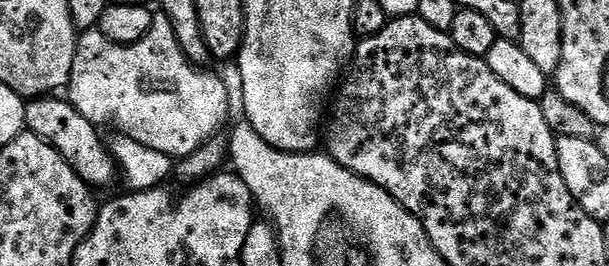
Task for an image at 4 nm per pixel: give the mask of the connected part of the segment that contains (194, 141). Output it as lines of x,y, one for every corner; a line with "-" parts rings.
154,16
152,29
133,44
117,44
98,31
90,32
86,37
89,37
86,41
84,38
77,42
73,70
67,76
67,100
79,111
79,115
98,127
117,120
117,129
122,134
172,159
192,155
202,144
222,132
221,124
229,117
229,93
225,89
217,89
221,85
217,78
204,77
190,64
166,16

